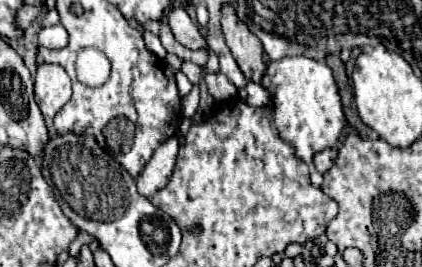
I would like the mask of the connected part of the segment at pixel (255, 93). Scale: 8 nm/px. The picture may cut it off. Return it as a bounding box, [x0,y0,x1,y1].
[245,82,271,106]

